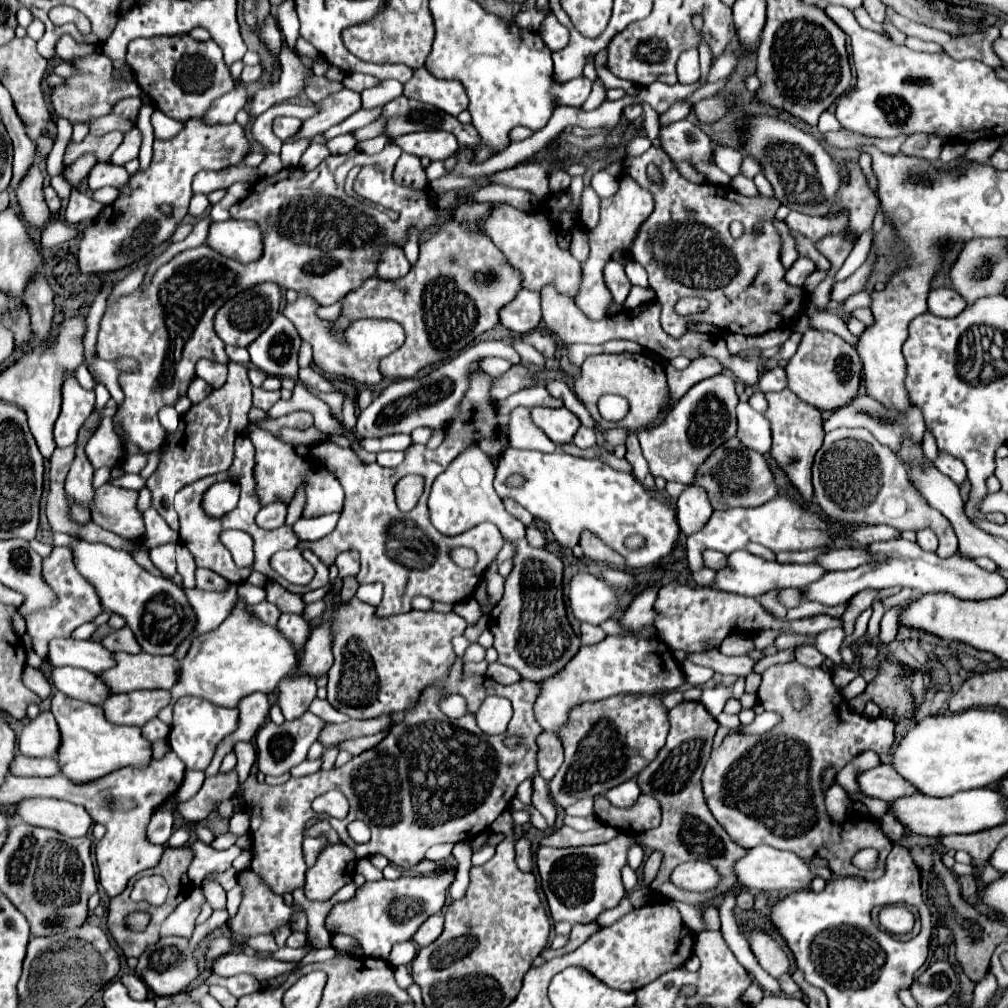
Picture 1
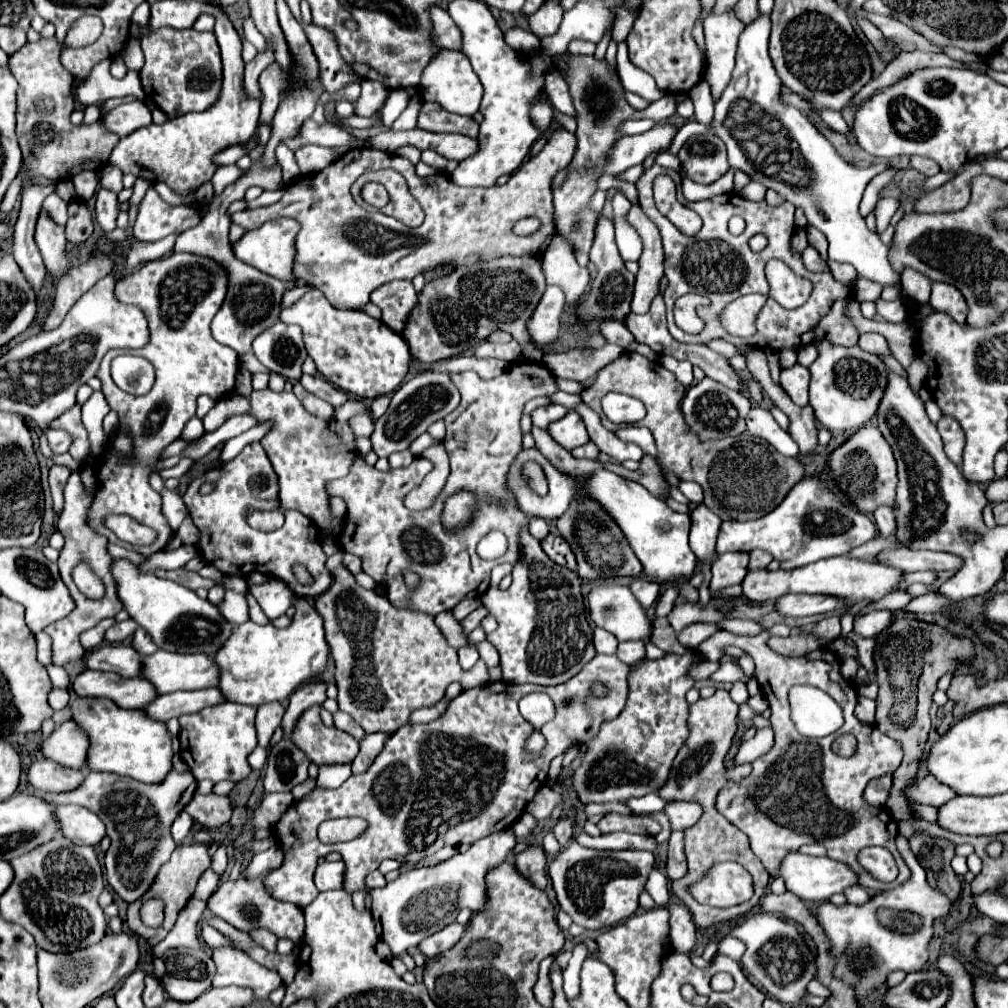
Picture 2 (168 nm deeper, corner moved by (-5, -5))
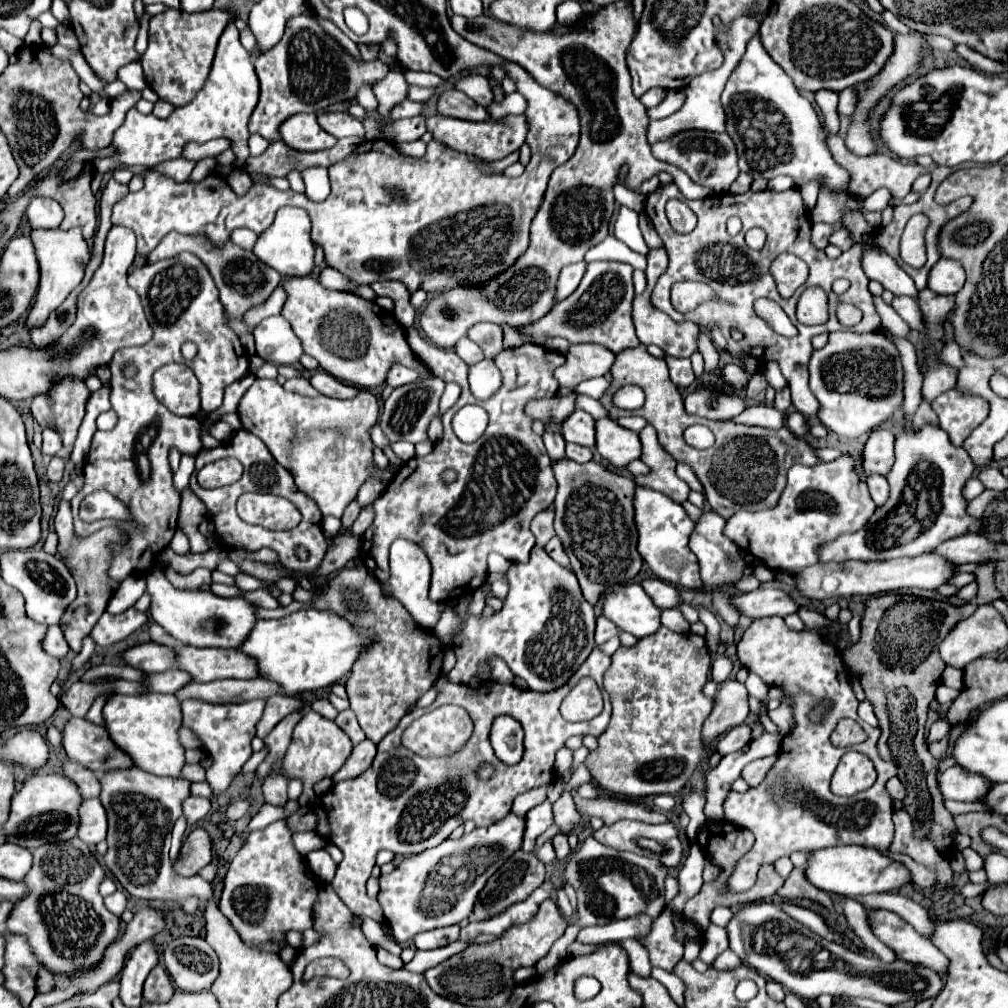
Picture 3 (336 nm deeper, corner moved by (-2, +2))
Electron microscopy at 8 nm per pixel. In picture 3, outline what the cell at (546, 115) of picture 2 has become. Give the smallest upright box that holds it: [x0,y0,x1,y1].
[428,116,528,162]

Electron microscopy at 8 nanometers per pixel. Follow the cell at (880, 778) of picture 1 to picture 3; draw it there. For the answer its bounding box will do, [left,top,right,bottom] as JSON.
[938,766,992,802]

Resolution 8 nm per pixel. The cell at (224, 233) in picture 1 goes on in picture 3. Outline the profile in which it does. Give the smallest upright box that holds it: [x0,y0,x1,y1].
[254,206,314,276]

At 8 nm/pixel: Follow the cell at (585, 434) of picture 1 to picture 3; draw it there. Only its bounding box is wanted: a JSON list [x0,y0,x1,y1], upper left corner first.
[566,444,592,462]

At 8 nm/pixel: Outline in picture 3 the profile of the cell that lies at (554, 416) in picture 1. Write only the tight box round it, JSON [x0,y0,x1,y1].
[562,410,596,448]

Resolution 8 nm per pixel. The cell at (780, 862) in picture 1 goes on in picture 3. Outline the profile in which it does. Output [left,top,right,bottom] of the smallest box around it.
[806,844,910,898]

